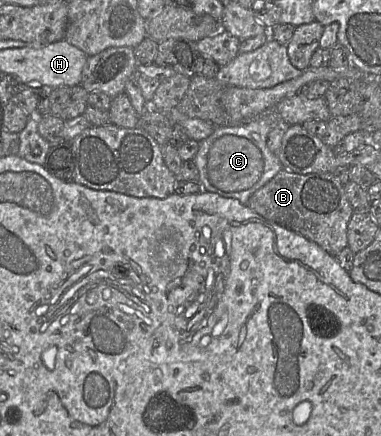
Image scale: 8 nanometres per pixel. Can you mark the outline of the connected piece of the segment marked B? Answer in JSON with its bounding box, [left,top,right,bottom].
[247,169,353,256]

